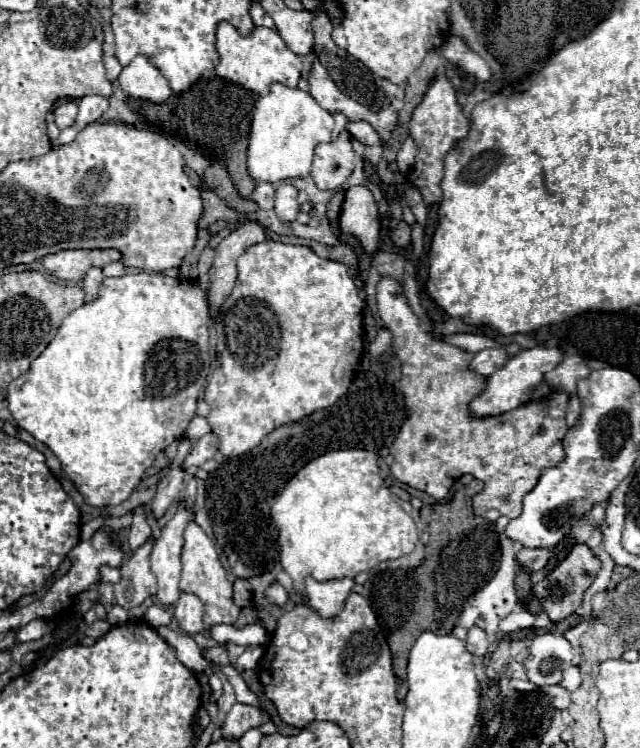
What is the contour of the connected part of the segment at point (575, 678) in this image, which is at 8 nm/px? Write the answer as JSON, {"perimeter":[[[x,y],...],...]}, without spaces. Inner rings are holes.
{"perimeter":[[[569,667],[563,671],[563,681],[561,685],[567,689],[567,691],[575,691],[579,685],[581,685],[581,675],[579,675],[579,667]]]}

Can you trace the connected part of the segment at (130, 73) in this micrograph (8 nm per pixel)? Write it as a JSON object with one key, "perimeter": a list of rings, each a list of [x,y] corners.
{"perimeter":[[[135,57],[119,75],[121,89],[135,99],[163,103],[171,95],[169,81],[145,57]]]}

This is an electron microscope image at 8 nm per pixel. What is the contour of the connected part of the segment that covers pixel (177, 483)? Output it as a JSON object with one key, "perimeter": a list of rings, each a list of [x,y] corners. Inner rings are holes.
{"perimeter":[[[173,467],[161,481],[159,481],[159,487],[157,487],[157,493],[153,497],[153,501],[149,503],[149,509],[151,513],[155,515],[155,519],[163,517],[163,513],[167,511],[167,507],[179,499],[181,495],[181,489],[183,489],[183,475],[185,471],[181,467]]]}

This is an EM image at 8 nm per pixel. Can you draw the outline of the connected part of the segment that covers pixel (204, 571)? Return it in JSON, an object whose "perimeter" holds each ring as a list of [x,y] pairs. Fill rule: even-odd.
{"perimeter":[[[189,521],[187,529],[185,529],[185,545],[183,545],[183,553],[181,553],[181,563],[183,563],[183,573],[181,573],[179,589],[183,593],[193,593],[201,599],[201,603],[205,607],[203,637],[209,639],[211,627],[219,624],[233,625],[241,613],[241,607],[237,607],[233,603],[233,583],[227,579],[227,573],[219,561],[213,541],[205,535],[205,531],[195,521]]]}

